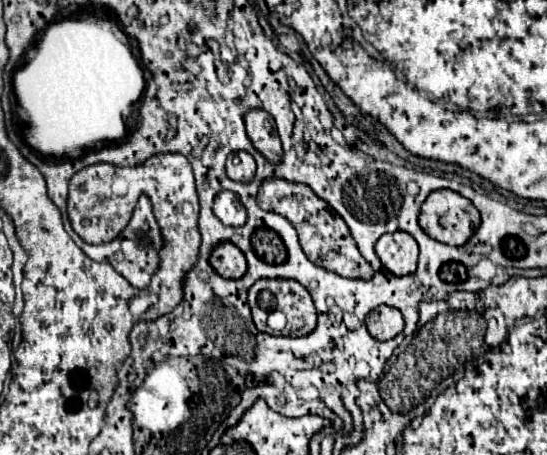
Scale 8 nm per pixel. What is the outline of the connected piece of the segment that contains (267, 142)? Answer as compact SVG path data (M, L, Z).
M253 109L245 115L245 127L253 147L267 161L277 165L283 159L283 147L275 129L275 119L263 109Z

